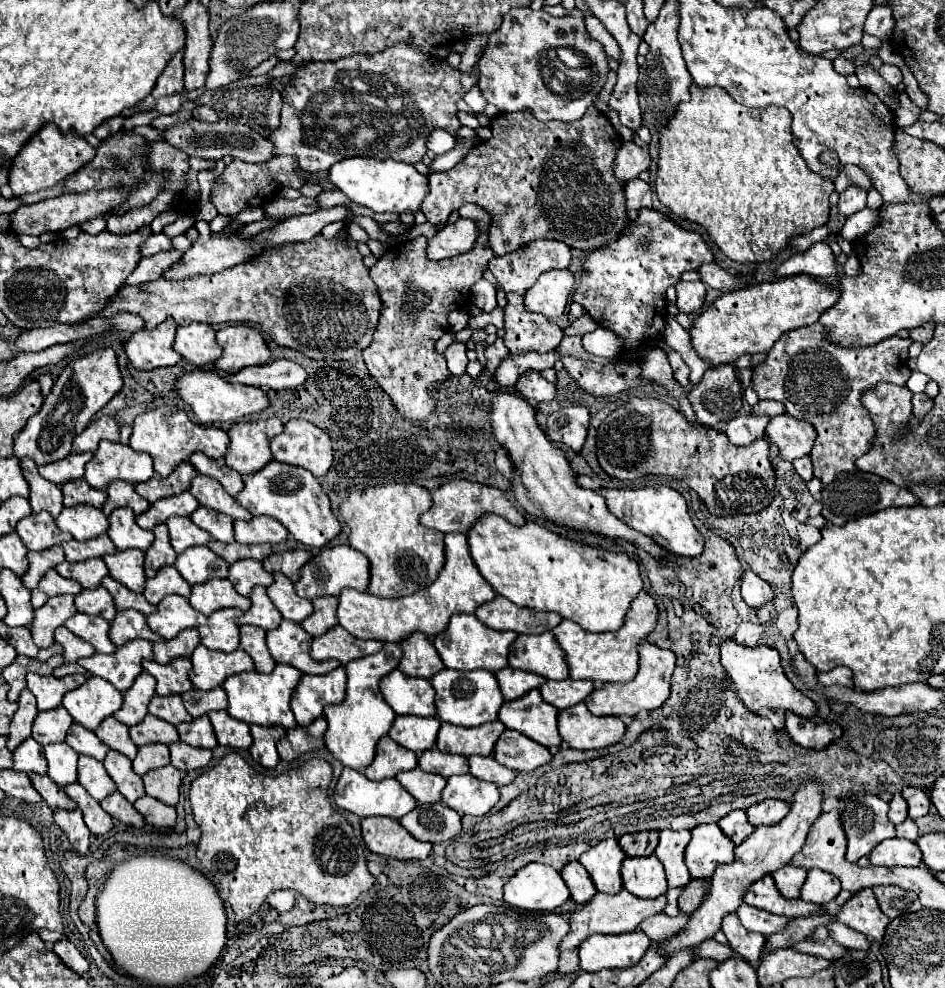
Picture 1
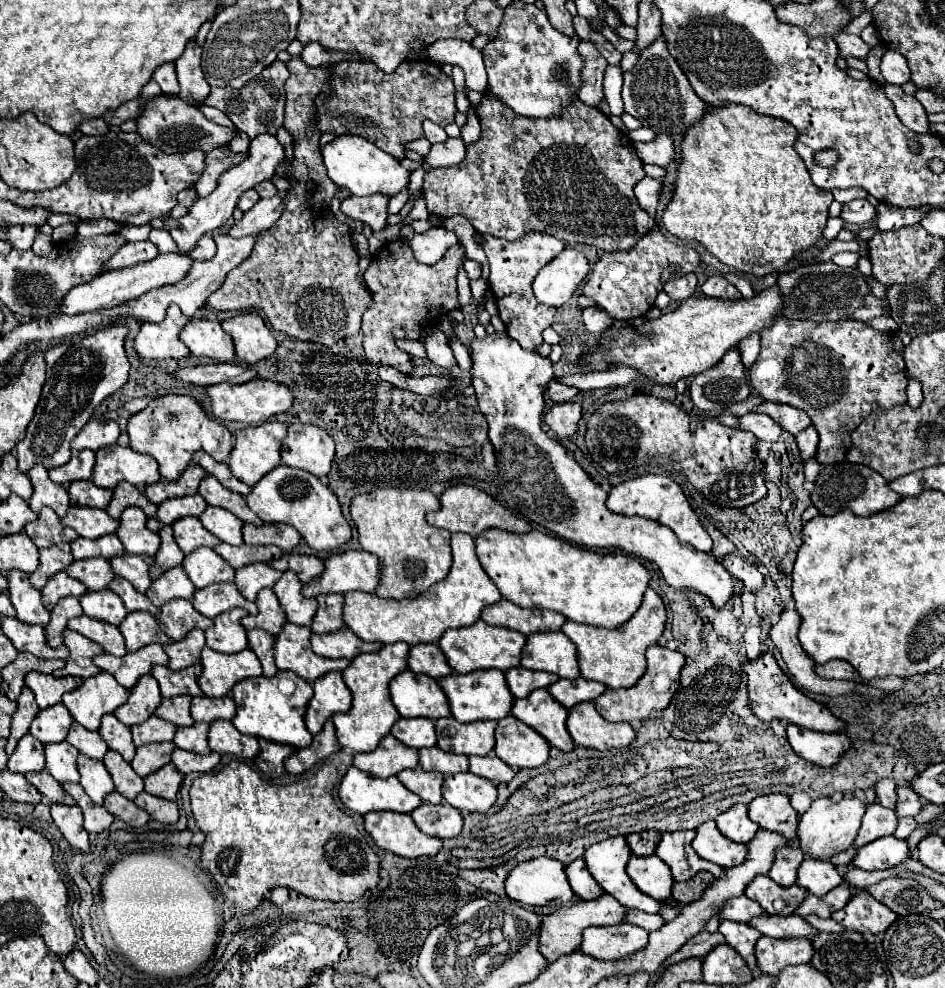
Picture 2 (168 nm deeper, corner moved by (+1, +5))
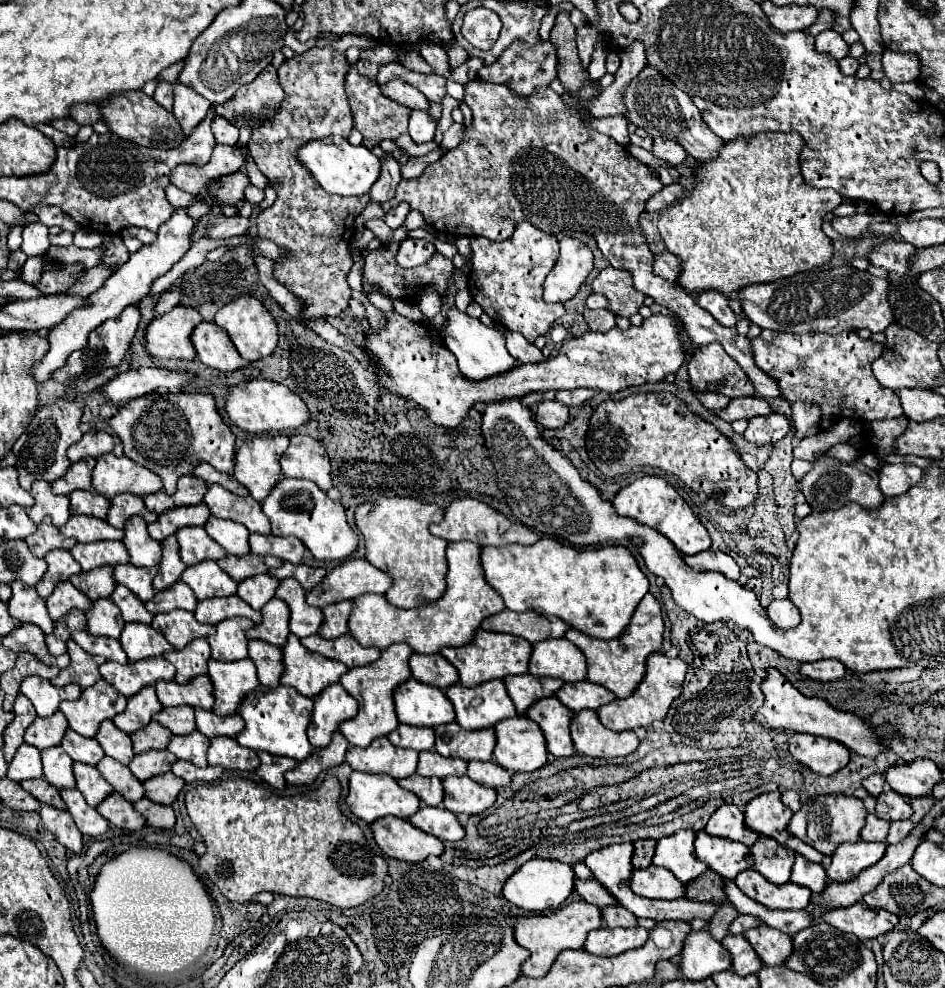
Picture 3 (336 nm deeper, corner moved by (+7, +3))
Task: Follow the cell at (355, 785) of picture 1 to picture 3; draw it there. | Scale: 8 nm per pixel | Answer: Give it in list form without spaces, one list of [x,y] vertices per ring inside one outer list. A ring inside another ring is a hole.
[[[352,771],[352,775],[350,775],[350,789],[348,789],[346,805],[356,817],[360,817],[366,823],[372,823],[374,819],[384,817],[384,815],[408,819],[410,815],[414,815],[420,809],[418,797],[414,793],[402,789],[390,775],[368,775],[368,773],[360,773],[360,771]]]

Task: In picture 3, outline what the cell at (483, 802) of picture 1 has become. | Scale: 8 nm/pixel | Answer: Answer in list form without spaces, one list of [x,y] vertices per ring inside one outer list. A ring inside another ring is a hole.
[[[446,777],[444,785],[444,807],[452,813],[478,815],[494,805],[496,791],[474,783],[470,777]]]

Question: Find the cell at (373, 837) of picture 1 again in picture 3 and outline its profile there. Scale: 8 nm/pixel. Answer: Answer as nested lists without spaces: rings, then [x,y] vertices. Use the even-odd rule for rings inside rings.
[[[386,815],[382,819],[376,819],[370,829],[382,853],[400,861],[420,863],[428,855],[442,855],[444,851],[440,839],[436,839],[434,835],[426,835],[406,819]]]

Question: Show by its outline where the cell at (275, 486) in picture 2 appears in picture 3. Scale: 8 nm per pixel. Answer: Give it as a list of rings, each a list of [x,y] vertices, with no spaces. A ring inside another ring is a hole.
[[[282,477],[262,501],[262,511],[270,519],[272,535],[298,537],[318,561],[344,561],[358,545],[358,535],[350,529],[342,503],[332,501],[314,481]]]

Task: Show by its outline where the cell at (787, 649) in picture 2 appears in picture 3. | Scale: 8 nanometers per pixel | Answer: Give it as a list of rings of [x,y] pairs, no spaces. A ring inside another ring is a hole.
[[[774,599],[766,611],[778,629],[790,629],[800,623],[800,611],[790,599]]]

